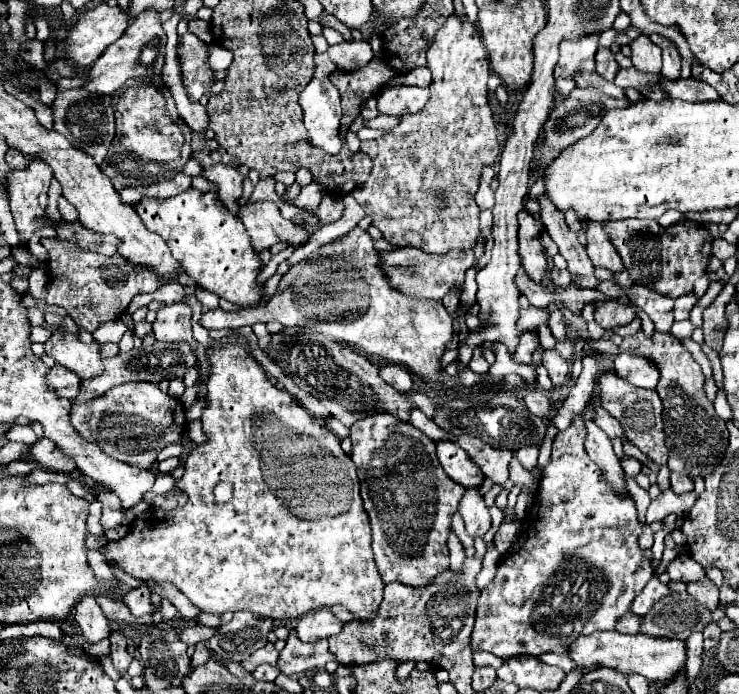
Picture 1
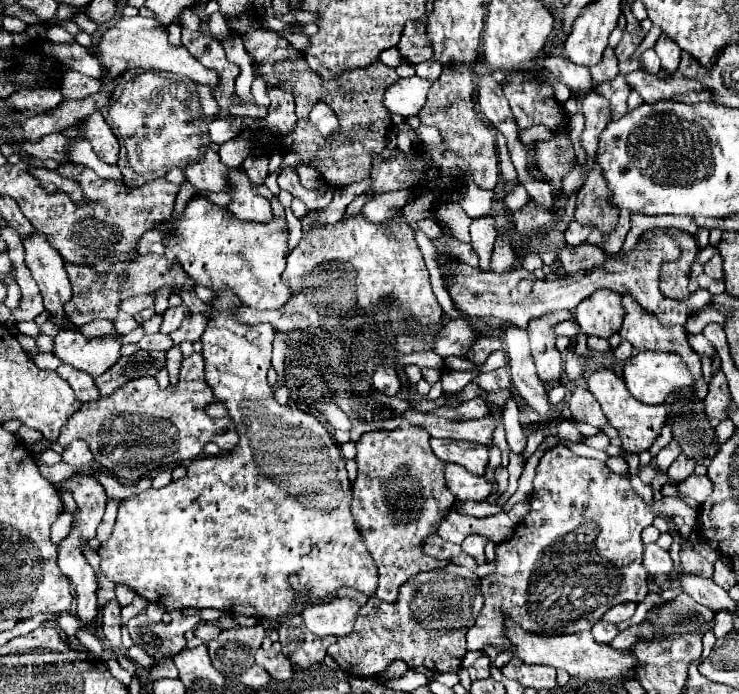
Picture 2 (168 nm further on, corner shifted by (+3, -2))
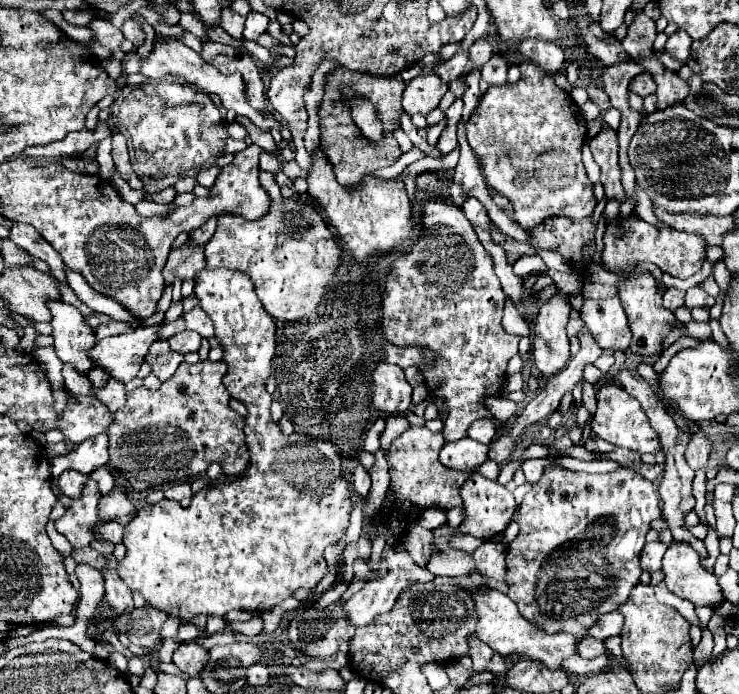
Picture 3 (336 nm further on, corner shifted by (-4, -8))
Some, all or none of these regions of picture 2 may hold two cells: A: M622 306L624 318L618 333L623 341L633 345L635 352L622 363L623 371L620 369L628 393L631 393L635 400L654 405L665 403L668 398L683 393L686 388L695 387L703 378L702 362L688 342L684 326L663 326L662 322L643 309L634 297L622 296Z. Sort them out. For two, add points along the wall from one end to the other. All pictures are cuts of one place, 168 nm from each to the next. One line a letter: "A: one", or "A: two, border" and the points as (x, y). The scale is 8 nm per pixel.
A: two, border (635, 353), (643, 350), (663, 350), (676, 353), (683, 361), (695, 384)

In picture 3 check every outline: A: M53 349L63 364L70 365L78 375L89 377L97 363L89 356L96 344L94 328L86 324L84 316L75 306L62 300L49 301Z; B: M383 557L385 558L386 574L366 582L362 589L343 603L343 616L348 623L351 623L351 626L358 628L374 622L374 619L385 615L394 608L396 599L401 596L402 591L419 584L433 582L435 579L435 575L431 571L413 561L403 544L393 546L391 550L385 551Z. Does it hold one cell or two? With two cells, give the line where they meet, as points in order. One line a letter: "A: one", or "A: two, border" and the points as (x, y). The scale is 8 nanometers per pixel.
A: one
B: one

